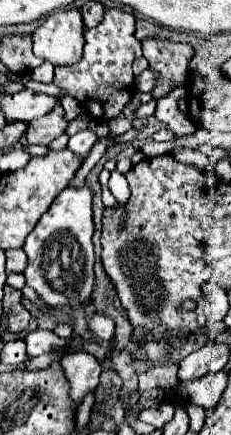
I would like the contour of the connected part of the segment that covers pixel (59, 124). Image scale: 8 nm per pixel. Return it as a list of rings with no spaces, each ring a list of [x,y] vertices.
[[[57,98],[57,108],[53,108],[53,112],[47,112],[45,116],[31,120],[27,124],[27,142],[47,146],[51,140],[61,136],[65,128],[67,128],[67,122],[63,120],[63,108]]]

